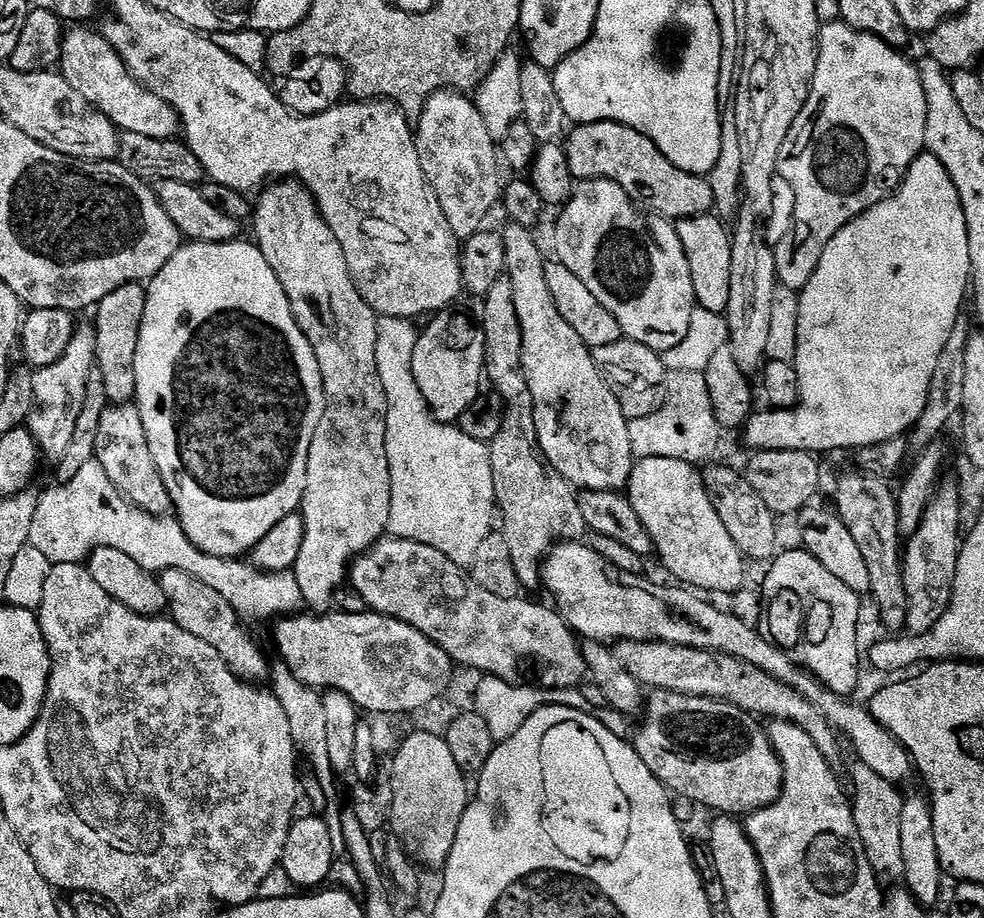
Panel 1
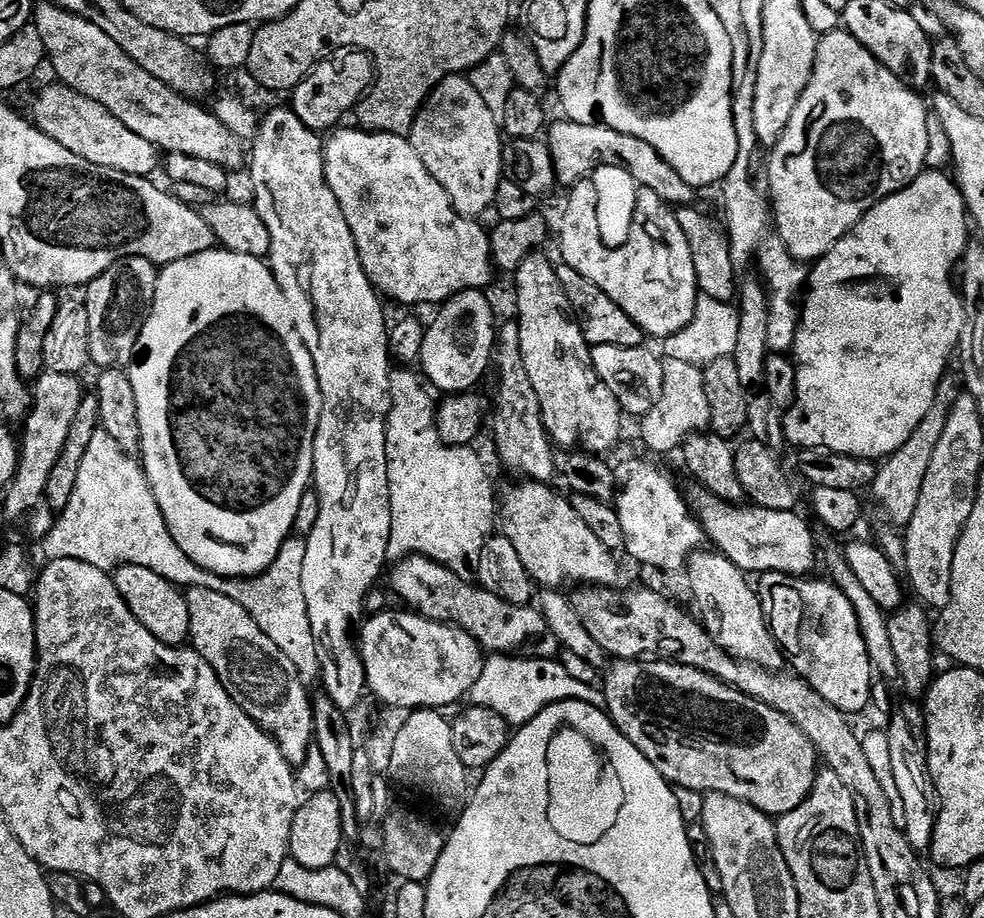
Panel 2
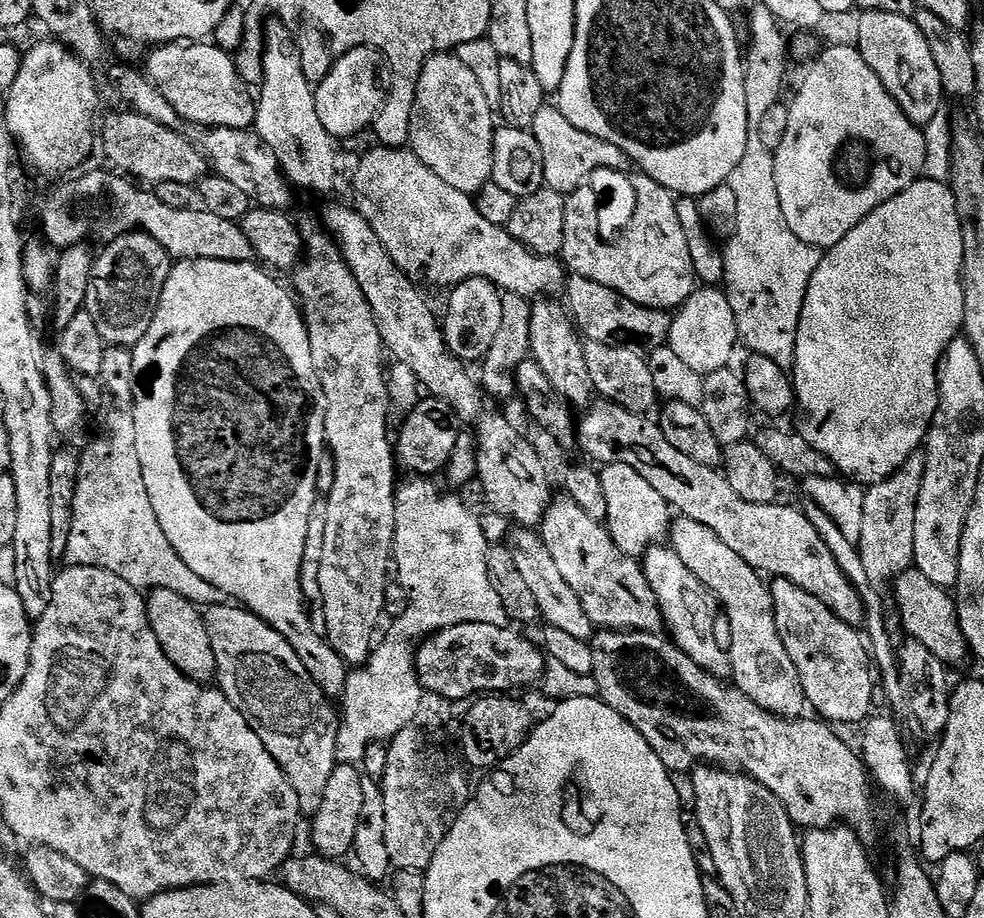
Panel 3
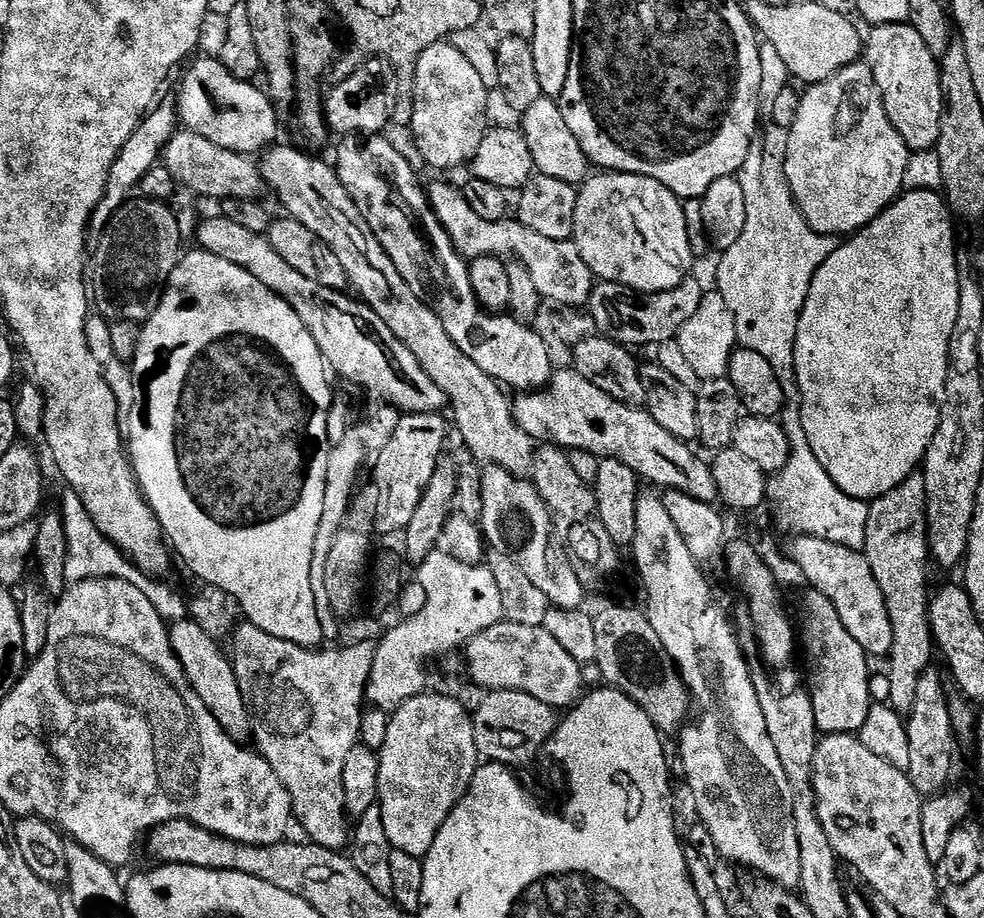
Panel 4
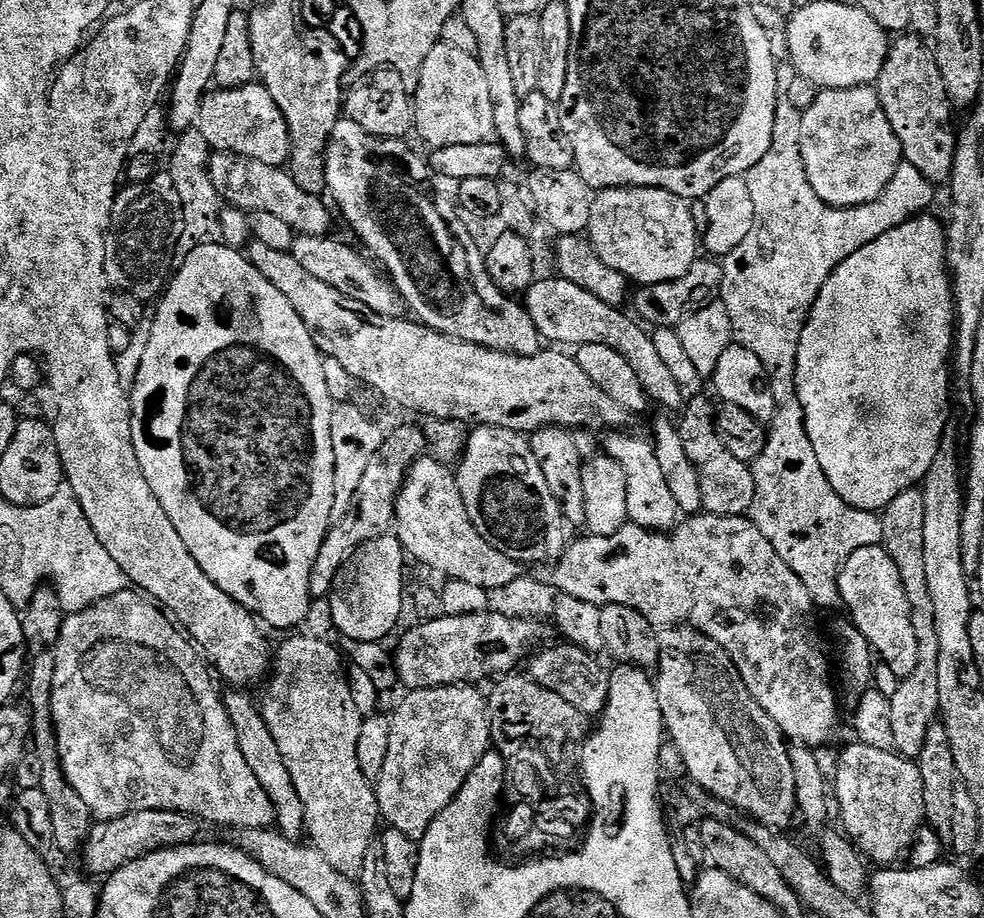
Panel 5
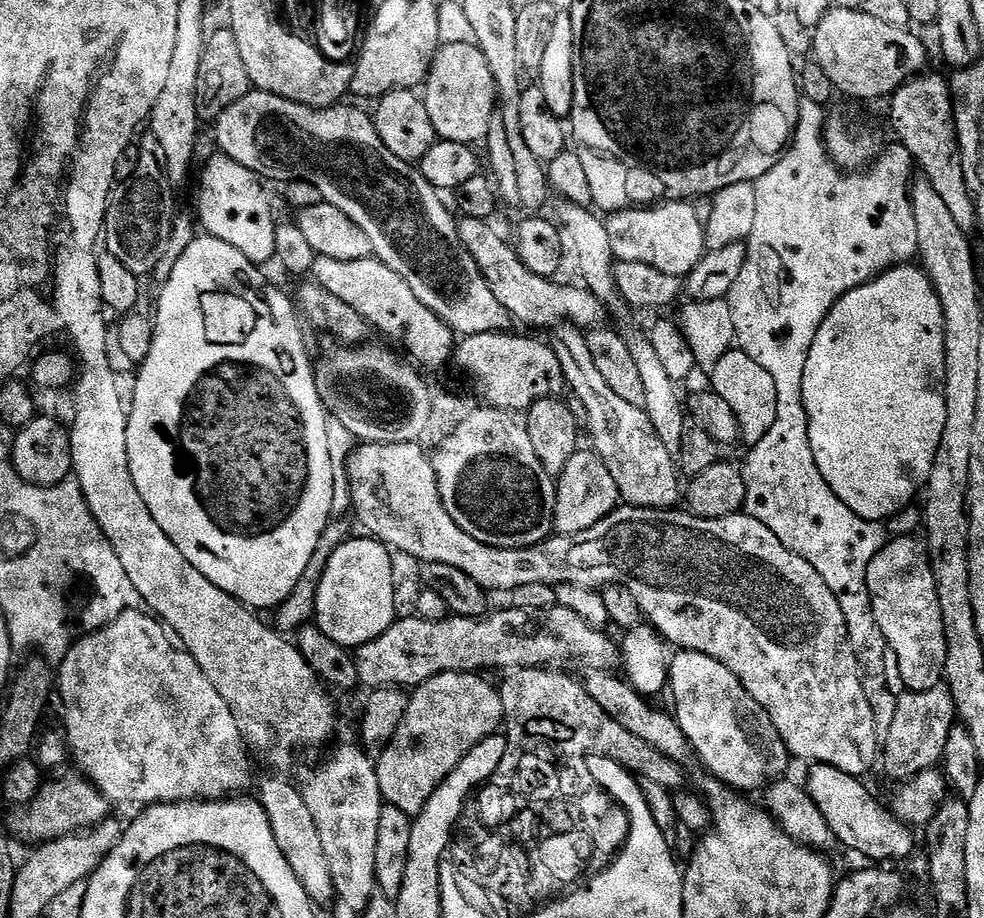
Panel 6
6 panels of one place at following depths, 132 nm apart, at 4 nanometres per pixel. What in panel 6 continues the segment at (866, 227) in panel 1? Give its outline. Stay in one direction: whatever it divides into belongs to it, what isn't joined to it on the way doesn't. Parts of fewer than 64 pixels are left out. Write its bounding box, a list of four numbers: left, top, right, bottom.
[802,262,946,522]

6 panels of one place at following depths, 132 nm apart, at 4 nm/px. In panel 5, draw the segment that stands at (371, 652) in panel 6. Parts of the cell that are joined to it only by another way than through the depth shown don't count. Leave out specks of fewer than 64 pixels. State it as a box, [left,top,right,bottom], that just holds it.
[394,610,545,690]

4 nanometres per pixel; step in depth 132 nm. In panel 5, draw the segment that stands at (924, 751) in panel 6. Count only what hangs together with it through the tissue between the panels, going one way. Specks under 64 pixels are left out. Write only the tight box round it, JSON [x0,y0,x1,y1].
[880,488,940,758]

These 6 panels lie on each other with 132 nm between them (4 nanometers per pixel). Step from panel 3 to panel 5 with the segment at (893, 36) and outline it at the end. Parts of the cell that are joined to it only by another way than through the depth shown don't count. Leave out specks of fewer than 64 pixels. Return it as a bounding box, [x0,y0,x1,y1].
[874,34,957,186]

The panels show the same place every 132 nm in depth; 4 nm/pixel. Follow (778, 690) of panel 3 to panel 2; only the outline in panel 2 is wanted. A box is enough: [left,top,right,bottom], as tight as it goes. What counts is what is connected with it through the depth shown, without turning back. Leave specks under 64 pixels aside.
[686,550,786,674]

